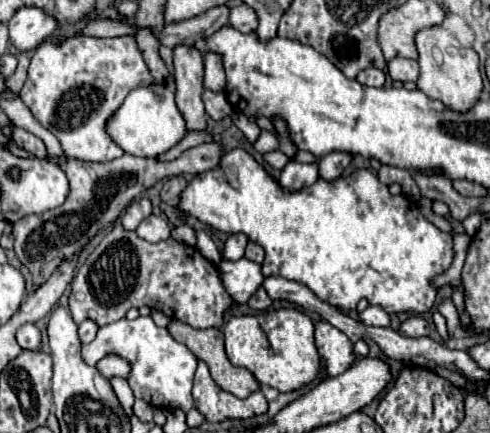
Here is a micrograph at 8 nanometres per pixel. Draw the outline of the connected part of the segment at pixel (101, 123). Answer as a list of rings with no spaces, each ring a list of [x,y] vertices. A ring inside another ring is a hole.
[[[69,37],[63,45],[53,45],[51,41],[41,43],[33,55],[29,65],[29,79],[23,85],[19,97],[33,111],[33,115],[47,127],[59,141],[67,157],[81,161],[111,161],[121,157],[125,151],[107,135],[107,121],[115,111],[123,105],[123,99],[135,87],[151,85],[151,71],[147,71],[147,63],[143,53],[139,51],[133,37],[115,37],[115,39],[93,39],[93,37]]]

